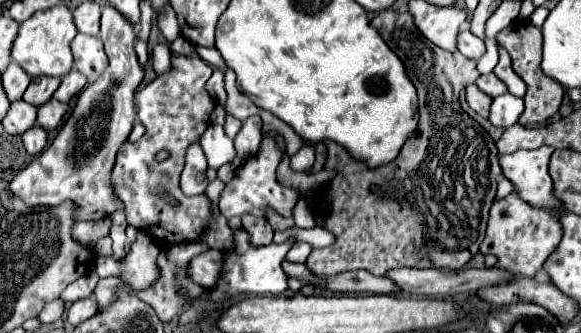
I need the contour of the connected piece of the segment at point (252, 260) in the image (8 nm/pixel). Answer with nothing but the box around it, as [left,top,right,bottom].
[209,229,293,301]

